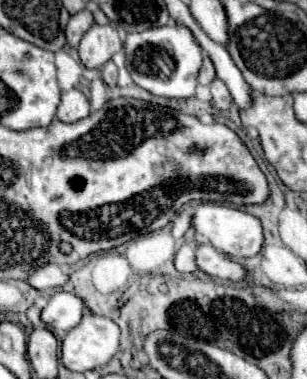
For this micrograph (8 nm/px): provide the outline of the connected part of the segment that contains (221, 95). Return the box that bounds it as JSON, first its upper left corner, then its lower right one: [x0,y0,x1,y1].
[209,78,233,110]

